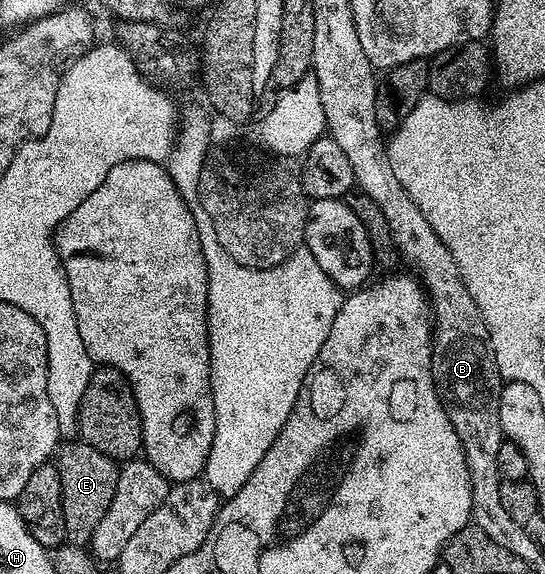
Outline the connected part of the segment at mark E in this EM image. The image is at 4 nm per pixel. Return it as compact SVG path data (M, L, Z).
M75 439L65 445L66 442L57 450L56 464L60 471L66 541L71 545L86 547L90 544L90 536L96 531L96 523L104 519L104 513L112 503L112 495L116 495L119 466L87 441Z

